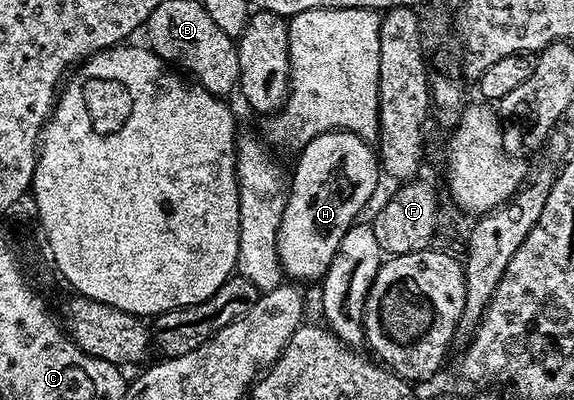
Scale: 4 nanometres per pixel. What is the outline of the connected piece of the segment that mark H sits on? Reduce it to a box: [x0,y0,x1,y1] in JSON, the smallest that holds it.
[278,130,382,283]

